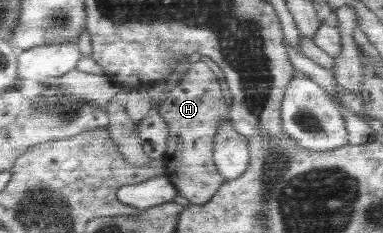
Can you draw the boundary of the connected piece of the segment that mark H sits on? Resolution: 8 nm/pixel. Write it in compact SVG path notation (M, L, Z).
M204 61L191 64L158 109L169 125L164 175L176 186L179 194L191 205L205 204L226 178L217 170L213 160L214 138L218 126L229 116L229 104L222 93L218 77Z

